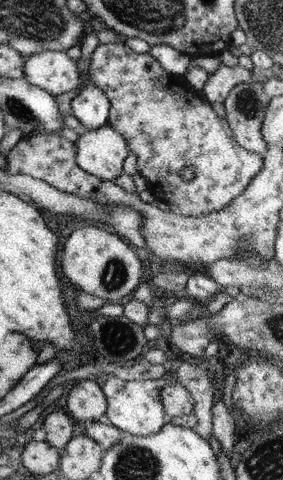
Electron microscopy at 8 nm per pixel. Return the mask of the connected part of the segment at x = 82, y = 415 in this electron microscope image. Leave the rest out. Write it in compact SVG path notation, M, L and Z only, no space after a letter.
M94 378L82 379L71 388L65 409L74 420L93 423L104 418L107 400Z

